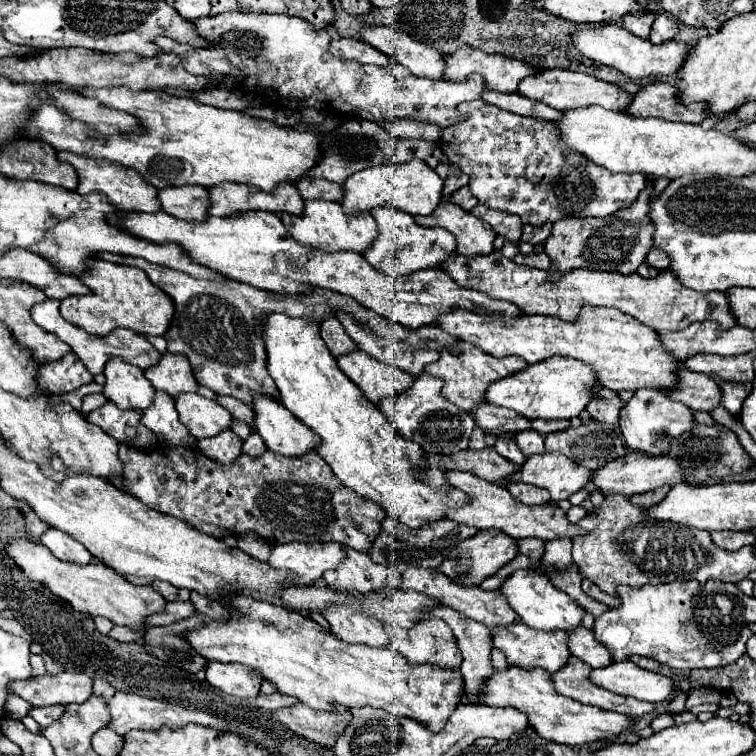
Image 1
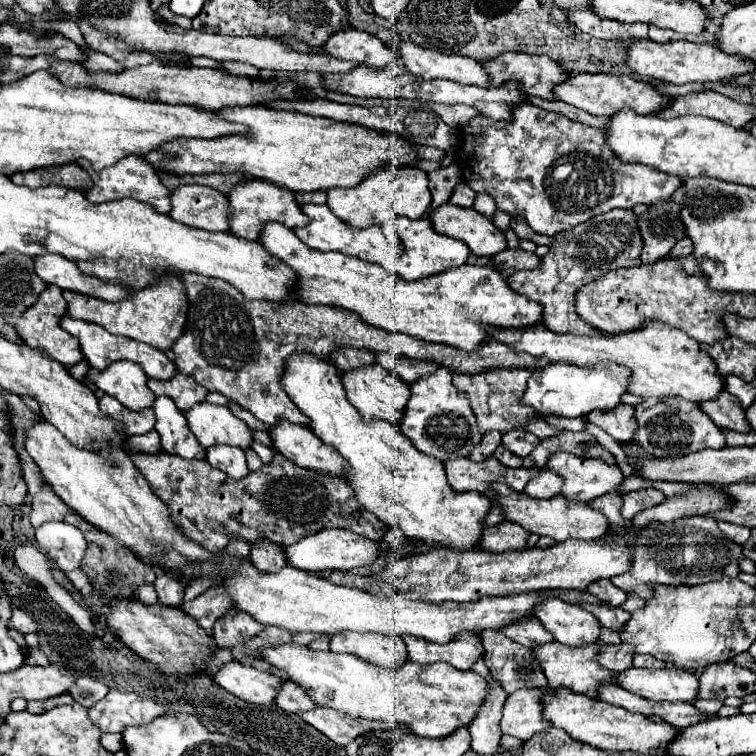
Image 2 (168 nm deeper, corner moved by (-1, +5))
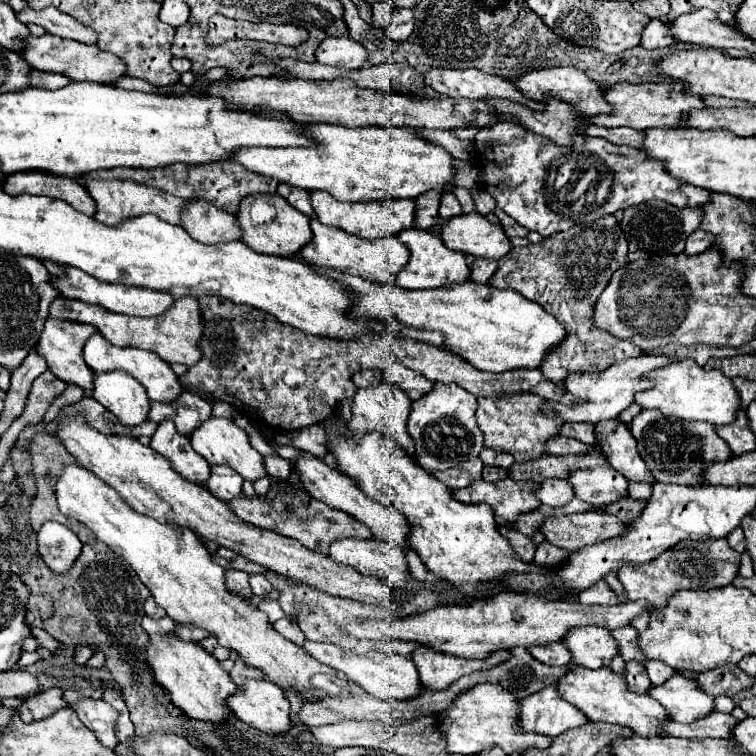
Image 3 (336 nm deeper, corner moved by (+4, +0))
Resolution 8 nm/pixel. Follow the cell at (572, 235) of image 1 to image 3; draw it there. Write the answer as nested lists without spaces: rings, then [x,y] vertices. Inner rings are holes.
[[[614,215],[596,219],[590,225],[574,225],[568,231],[544,239],[540,245],[530,243],[528,247],[512,249],[500,259],[490,285],[496,289],[518,291],[526,299],[542,305],[566,329],[566,337],[540,365],[540,371],[550,381],[562,383],[570,371],[602,371],[616,361],[642,355],[634,343],[612,337],[594,327],[590,319],[598,295],[604,291],[612,273],[624,265],[628,265],[628,243]]]

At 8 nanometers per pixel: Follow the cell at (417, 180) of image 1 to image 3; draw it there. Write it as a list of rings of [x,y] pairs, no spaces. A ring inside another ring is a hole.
[[[312,191],[312,207],[316,211],[316,217],[326,223],[334,225],[346,233],[352,233],[362,239],[378,239],[396,235],[398,231],[414,225],[416,215],[416,199],[384,199],[384,201],[372,201],[372,203],[342,203],[334,199],[328,191]]]

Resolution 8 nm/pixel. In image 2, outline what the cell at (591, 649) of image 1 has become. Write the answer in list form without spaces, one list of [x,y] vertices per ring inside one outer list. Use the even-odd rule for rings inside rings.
[[[601,644],[601,654],[597,656],[597,660],[603,668],[621,672],[621,670],[629,670],[633,666],[633,656],[635,656],[635,650],[631,650],[631,646],[627,646],[627,644],[619,644],[619,646]]]

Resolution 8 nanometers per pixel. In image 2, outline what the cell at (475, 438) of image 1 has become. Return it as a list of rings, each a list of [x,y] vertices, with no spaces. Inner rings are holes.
[[[497,432],[485,434],[483,440],[481,440],[481,444],[473,450],[473,454],[471,454],[469,458],[475,460],[475,462],[483,462],[485,458],[493,456],[493,452],[495,452],[495,448],[497,448],[499,444],[501,444],[501,434],[497,434]]]

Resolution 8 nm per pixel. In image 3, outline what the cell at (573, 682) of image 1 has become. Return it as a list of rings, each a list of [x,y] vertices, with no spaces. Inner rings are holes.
[[[710,713],[706,717],[692,721],[692,723],[666,721],[666,723],[662,723],[662,731],[664,731],[664,735],[686,737],[686,739],[704,739],[704,737],[726,739],[726,737],[730,737],[734,723],[736,723],[736,719],[732,715]]]

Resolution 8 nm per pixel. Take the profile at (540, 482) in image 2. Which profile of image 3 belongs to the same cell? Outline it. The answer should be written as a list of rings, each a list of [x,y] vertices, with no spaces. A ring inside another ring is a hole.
[[[546,479],[538,489],[536,497],[540,503],[550,507],[562,507],[570,499],[574,499],[574,493],[570,489],[570,483],[566,479]]]

